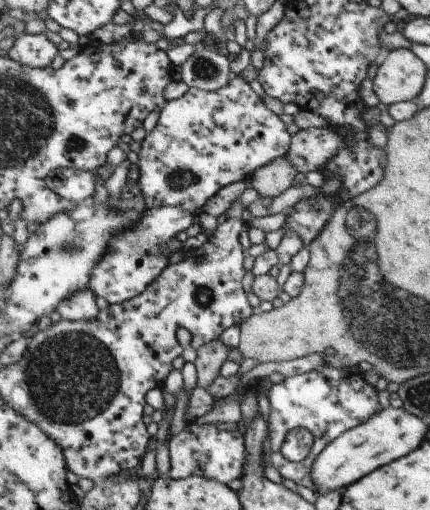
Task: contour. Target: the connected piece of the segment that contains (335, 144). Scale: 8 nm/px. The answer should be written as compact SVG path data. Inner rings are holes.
M329 127L300 129L292 135L287 156L298 172L319 171L342 149L343 140Z

